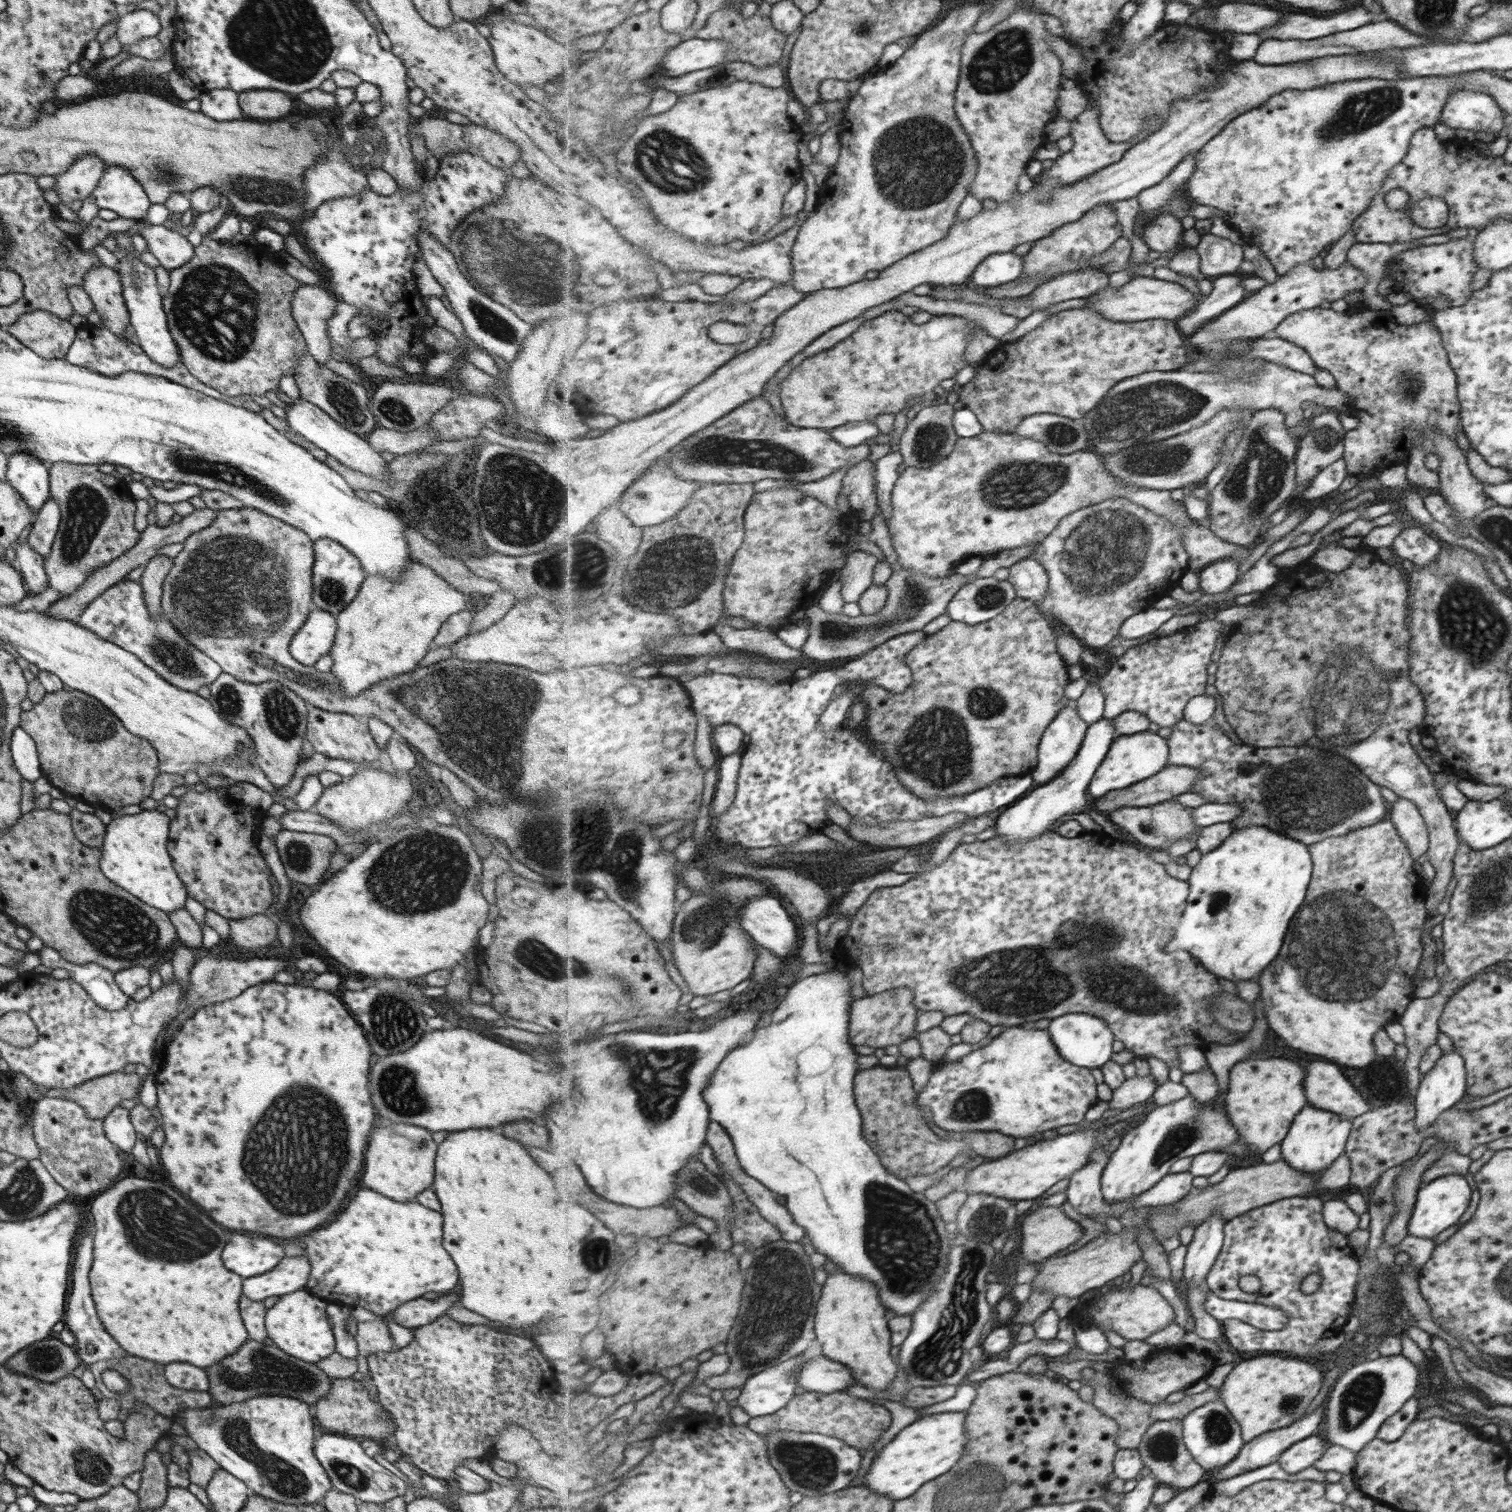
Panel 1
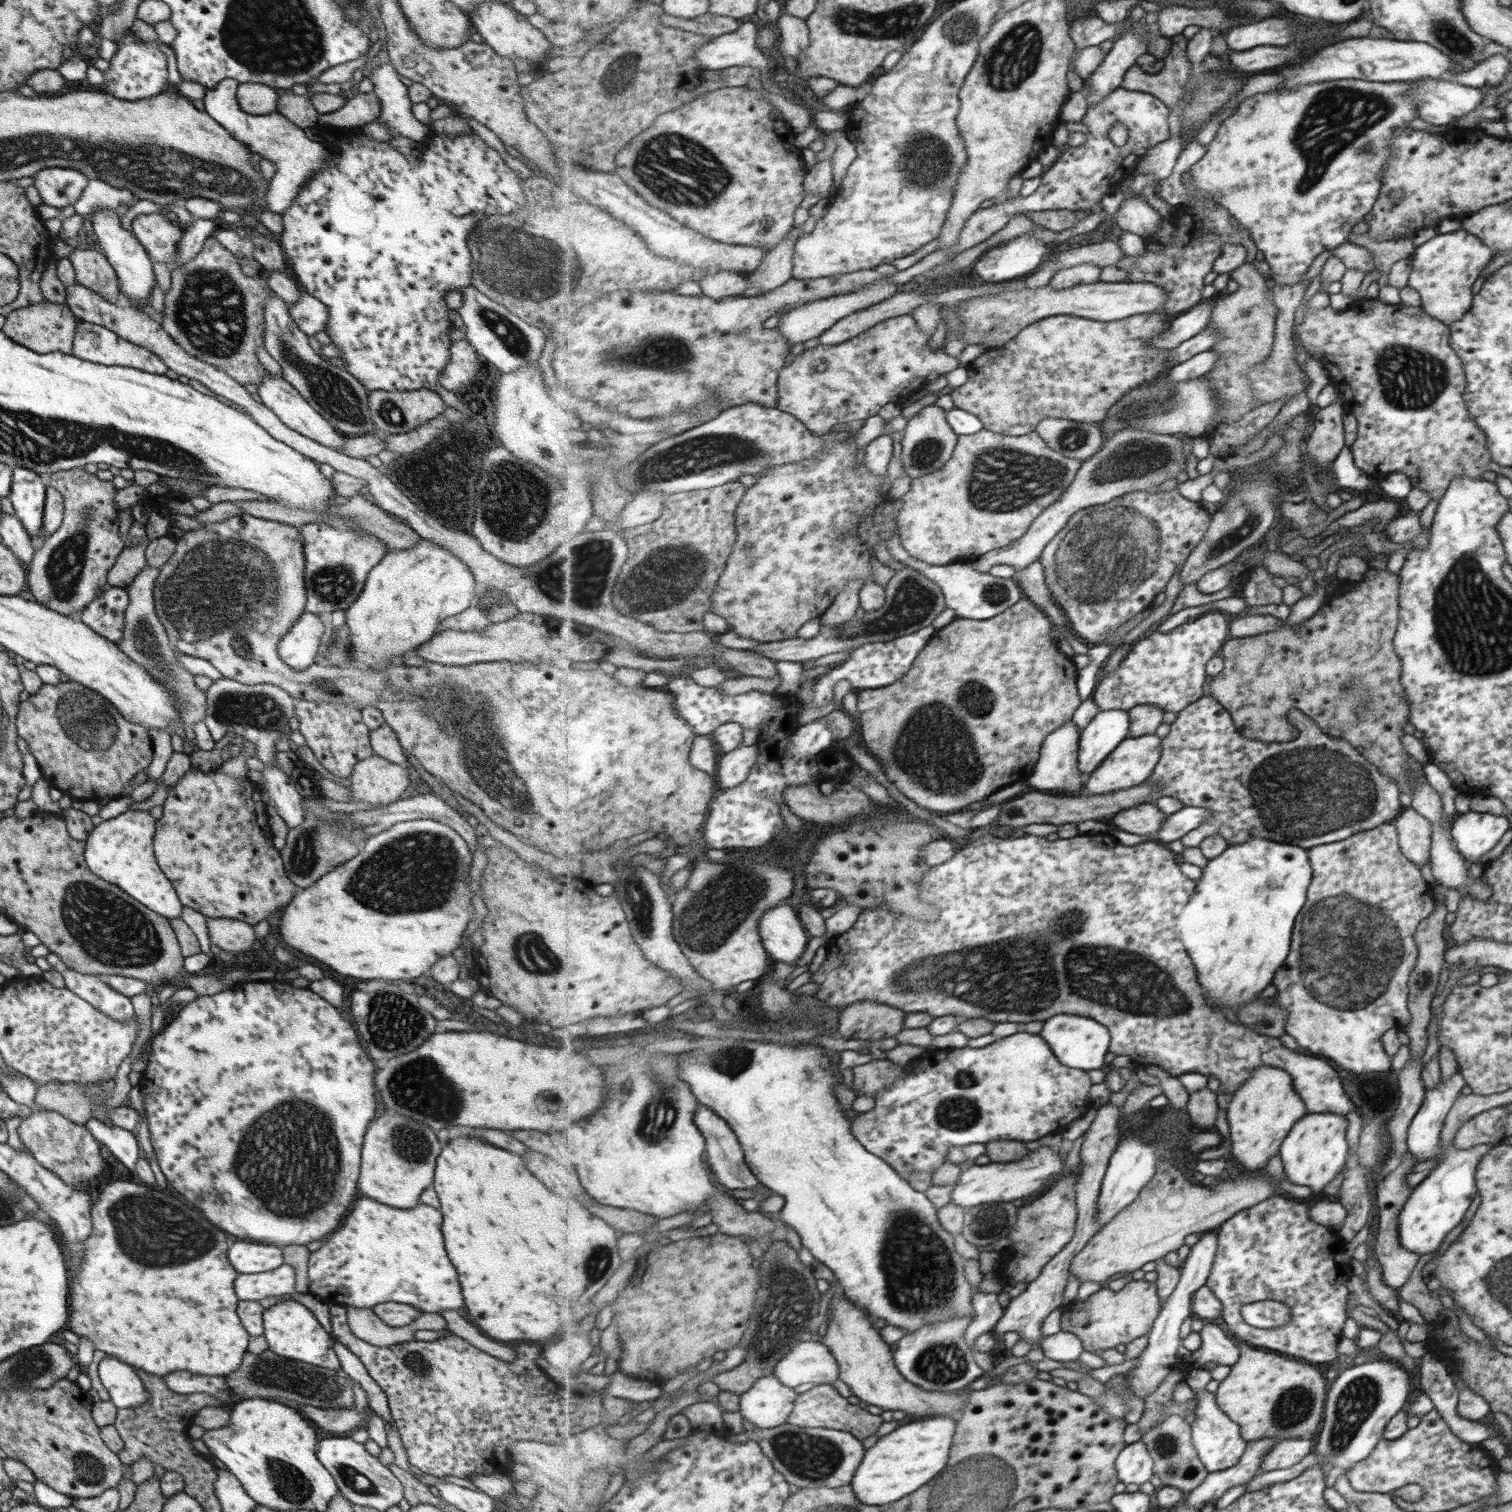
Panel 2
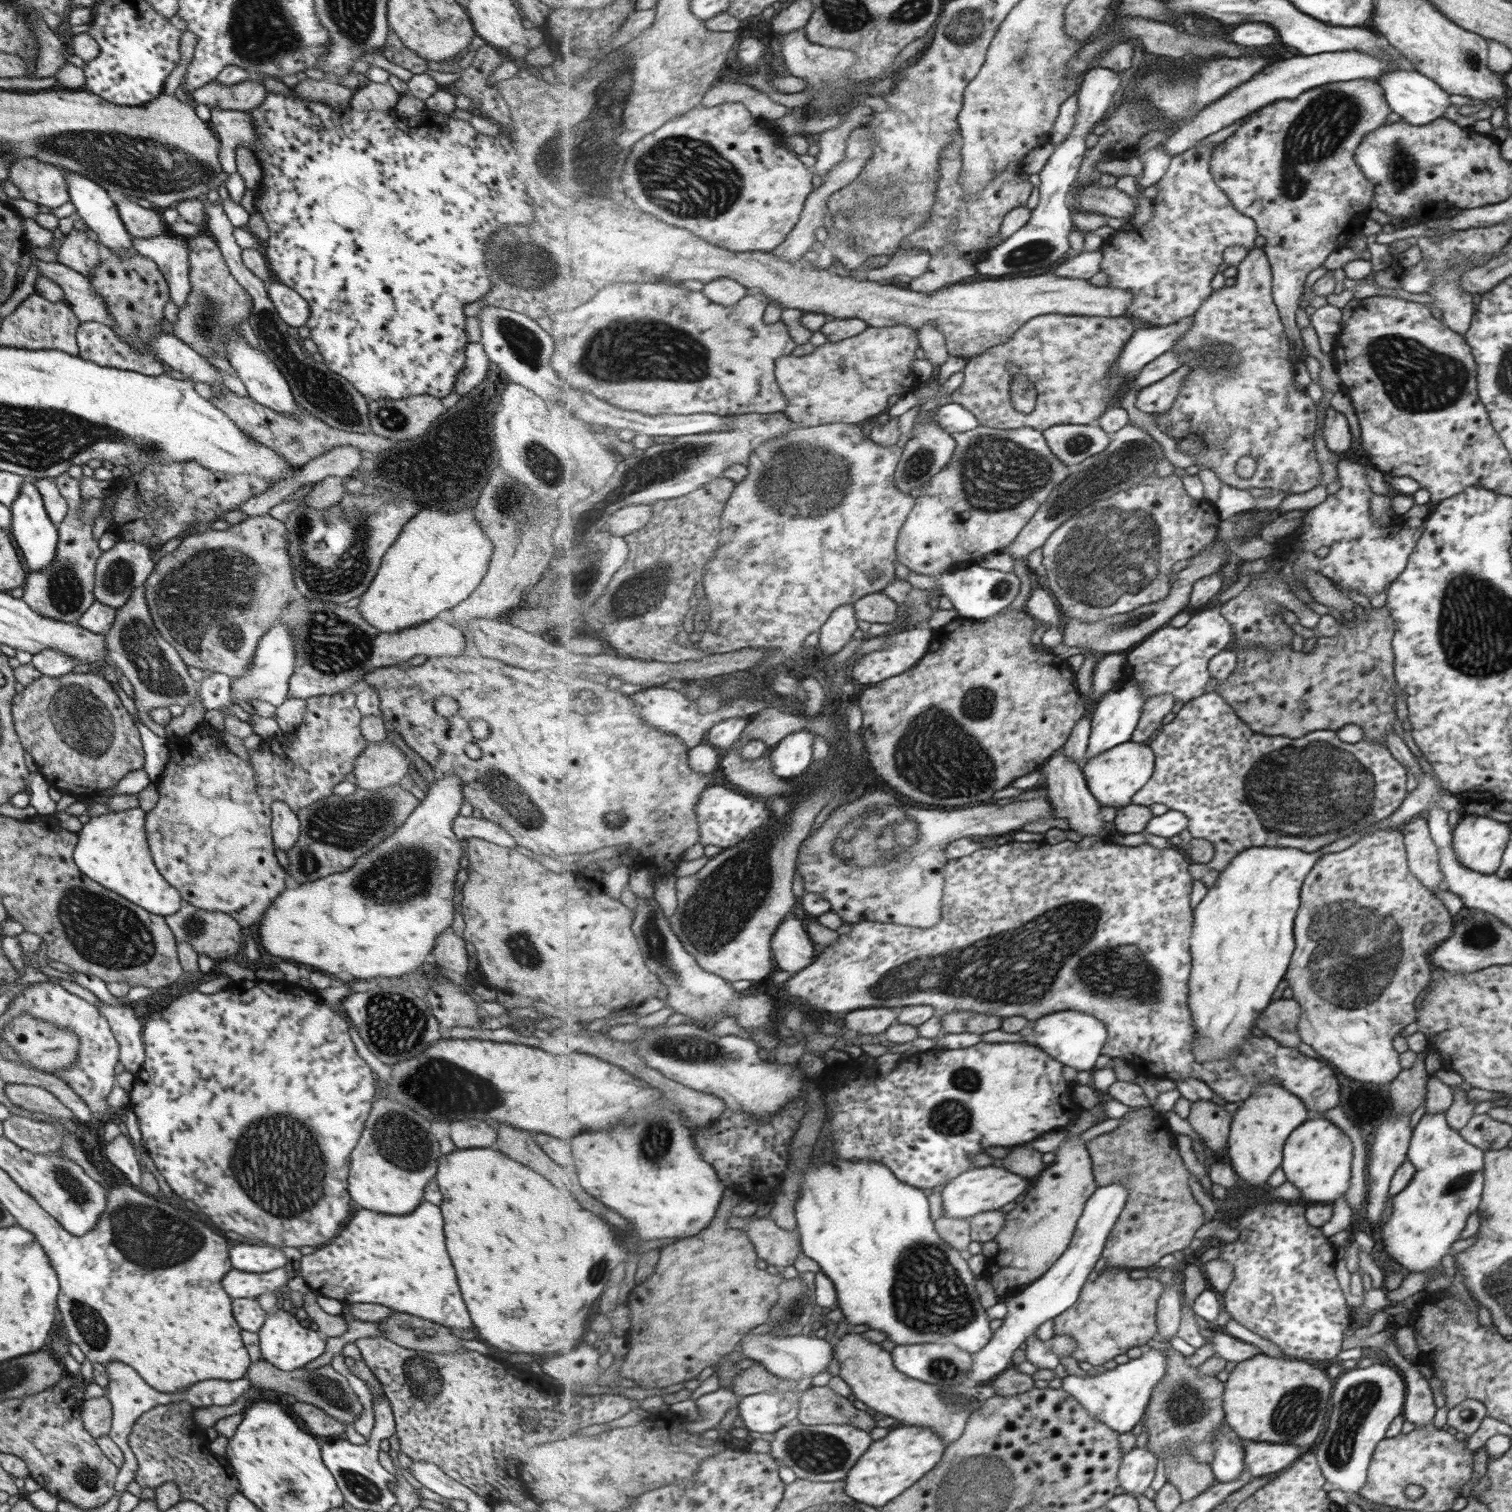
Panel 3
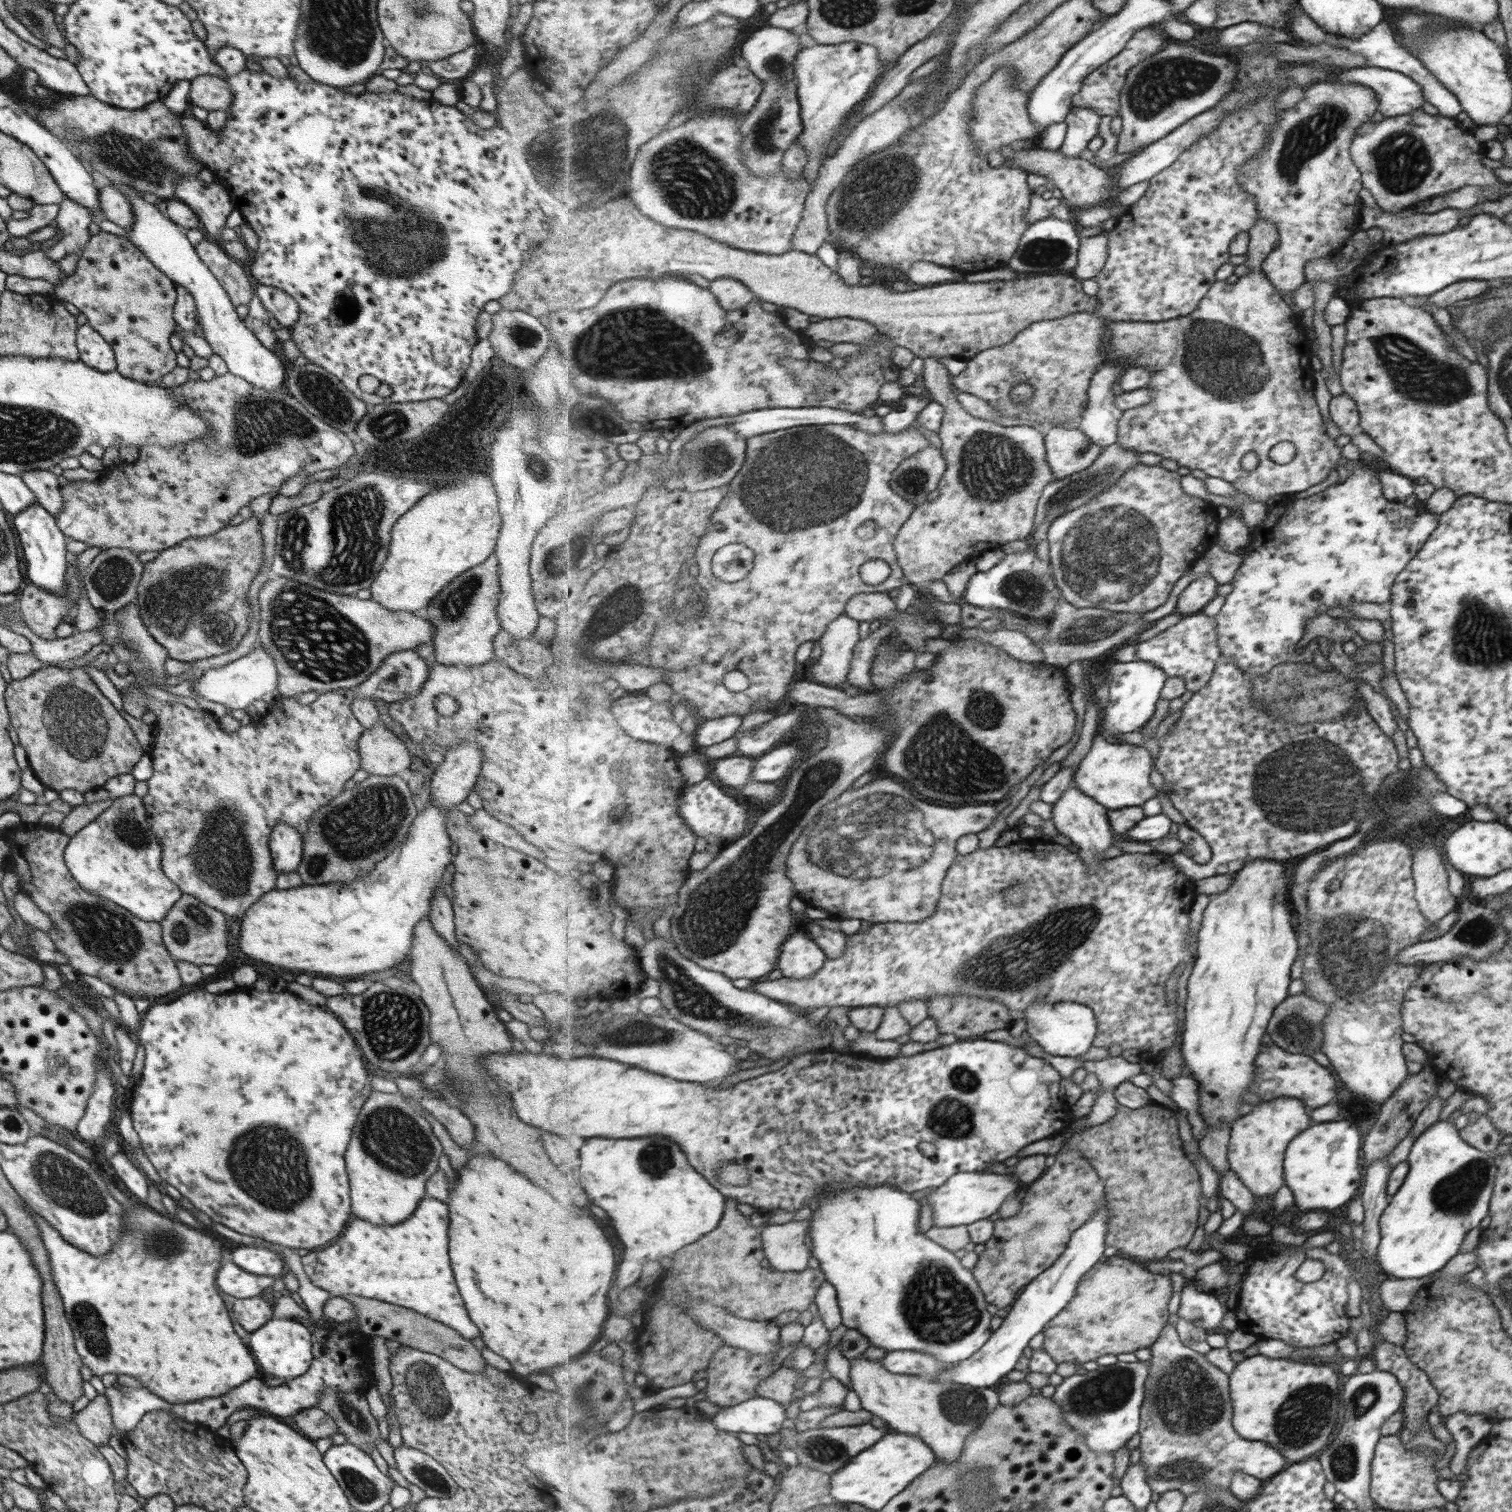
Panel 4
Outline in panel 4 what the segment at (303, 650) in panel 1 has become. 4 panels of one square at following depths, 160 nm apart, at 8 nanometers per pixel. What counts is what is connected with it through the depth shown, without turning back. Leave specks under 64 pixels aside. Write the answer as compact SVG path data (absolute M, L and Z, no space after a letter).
M256 642L254 650L246 656L222 667L208 669L200 678L196 676L192 681L192 684L196 682L196 691L192 693L207 703L212 701L224 705L229 712L244 711L255 700L263 700L266 703L273 701L279 705L278 701L282 696L280 695L278 681L277 668L273 658L264 647Z

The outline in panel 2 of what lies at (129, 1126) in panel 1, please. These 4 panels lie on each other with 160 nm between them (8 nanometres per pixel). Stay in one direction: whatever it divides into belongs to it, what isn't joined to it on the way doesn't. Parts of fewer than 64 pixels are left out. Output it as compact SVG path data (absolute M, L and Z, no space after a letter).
M91 1118L86 1124L88 1130L99 1140L126 1168L135 1170L136 1162L142 1155L138 1147L136 1133L119 1126L107 1126L103 1121Z

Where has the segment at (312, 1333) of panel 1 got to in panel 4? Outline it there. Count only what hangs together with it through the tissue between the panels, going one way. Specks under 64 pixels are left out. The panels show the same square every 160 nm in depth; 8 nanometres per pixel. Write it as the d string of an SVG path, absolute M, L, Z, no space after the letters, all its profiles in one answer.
M271 1319L264 1326L251 1333L250 1350L258 1366L272 1378L293 1379L302 1376L311 1366L312 1333L304 1321L293 1319Z

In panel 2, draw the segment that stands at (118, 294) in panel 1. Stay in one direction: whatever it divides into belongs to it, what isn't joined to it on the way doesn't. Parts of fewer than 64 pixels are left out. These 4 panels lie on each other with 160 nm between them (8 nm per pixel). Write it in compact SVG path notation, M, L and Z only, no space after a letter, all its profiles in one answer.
M88 242L84 248L74 248L67 258L72 262L80 285L98 293L108 302L121 302L117 274L93 242Z

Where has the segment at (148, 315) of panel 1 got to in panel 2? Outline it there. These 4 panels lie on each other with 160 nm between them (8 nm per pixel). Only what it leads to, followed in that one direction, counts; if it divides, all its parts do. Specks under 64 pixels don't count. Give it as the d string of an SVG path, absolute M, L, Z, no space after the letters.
M99 208L91 215L94 228L93 243L106 256L108 263L117 274L119 290L130 299L127 303L136 310L148 310L151 306L151 295L157 288L157 281L150 263L150 258L132 232L122 227L118 214L111 208Z

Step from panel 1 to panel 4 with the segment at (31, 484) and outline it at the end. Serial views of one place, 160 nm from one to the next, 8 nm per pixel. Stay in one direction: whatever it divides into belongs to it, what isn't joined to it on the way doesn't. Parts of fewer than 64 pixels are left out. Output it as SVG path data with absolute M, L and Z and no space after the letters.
M32 504L14 515L14 528L26 558L26 574L34 585L55 595L65 595L69 562L66 550L68 537L58 528L57 520L42 505Z

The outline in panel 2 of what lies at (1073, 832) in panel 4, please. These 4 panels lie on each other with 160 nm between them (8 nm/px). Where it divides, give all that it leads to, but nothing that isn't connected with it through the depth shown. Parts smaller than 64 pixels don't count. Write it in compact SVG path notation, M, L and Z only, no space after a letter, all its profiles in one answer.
M1075 721L1068 722L1064 728L1056 730L1051 737L1048 737L1043 746L1042 758L1035 770L1035 774L1030 777L1031 789L1044 792L1056 791L1059 794L1064 792L1064 796L1076 796L1086 794L1086 778L1080 771L1081 738L1080 726Z

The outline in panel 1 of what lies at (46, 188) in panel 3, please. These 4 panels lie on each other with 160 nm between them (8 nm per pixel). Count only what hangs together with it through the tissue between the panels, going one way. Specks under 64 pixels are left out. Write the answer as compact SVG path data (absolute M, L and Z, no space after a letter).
M86 155L75 160L62 174L56 175L53 190L58 193L62 203L69 205L73 200L84 200L102 178L105 162L96 155Z

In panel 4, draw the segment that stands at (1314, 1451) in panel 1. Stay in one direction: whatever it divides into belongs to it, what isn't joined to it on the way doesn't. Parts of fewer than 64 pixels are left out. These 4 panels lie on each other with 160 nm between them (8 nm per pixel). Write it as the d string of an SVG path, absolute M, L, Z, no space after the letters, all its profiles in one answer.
M1168 1324L1163 1330L1163 1336L1151 1346L1151 1350L1153 1359L1150 1362L1153 1367L1147 1382L1140 1448L1143 1453L1141 1461L1147 1466L1149 1483L1156 1493L1163 1495L1169 1490L1178 1489L1189 1497L1202 1487L1210 1487L1213 1493L1209 1498L1208 1509L1216 1509L1222 1505L1219 1494L1230 1491L1234 1474L1244 1472L1266 1481L1287 1467L1287 1460L1275 1446L1264 1441L1248 1441L1232 1428L1230 1418L1233 1418L1234 1405L1230 1395L1228 1374L1212 1362L1208 1362L1206 1355L1188 1346L1183 1341L1178 1326Z

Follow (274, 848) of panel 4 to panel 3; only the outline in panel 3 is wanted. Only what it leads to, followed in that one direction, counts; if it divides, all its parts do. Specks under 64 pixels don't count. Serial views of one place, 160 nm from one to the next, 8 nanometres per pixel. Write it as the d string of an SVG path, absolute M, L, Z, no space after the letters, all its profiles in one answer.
M274 800L271 804L271 834L275 848L291 849L300 836L300 821L289 804Z

